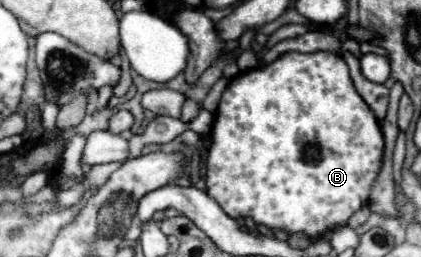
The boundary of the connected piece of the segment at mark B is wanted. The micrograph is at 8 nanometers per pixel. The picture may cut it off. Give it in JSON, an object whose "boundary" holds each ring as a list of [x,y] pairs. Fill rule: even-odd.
{"boundary":[[[317,51],[311,55],[301,55],[301,53],[285,53],[277,61],[265,65],[265,67],[255,67],[249,71],[239,73],[229,87],[223,91],[219,109],[215,115],[213,131],[211,131],[211,149],[207,157],[207,189],[209,197],[213,197],[225,213],[231,217],[251,217],[255,223],[265,225],[269,229],[283,229],[289,233],[307,233],[311,239],[317,235],[323,235],[329,229],[343,227],[347,219],[369,199],[371,185],[381,169],[381,157],[383,157],[383,133],[379,127],[379,121],[375,113],[369,109],[369,105],[363,101],[363,97],[355,91],[355,85],[349,77],[349,67],[347,63],[333,53]]]}

